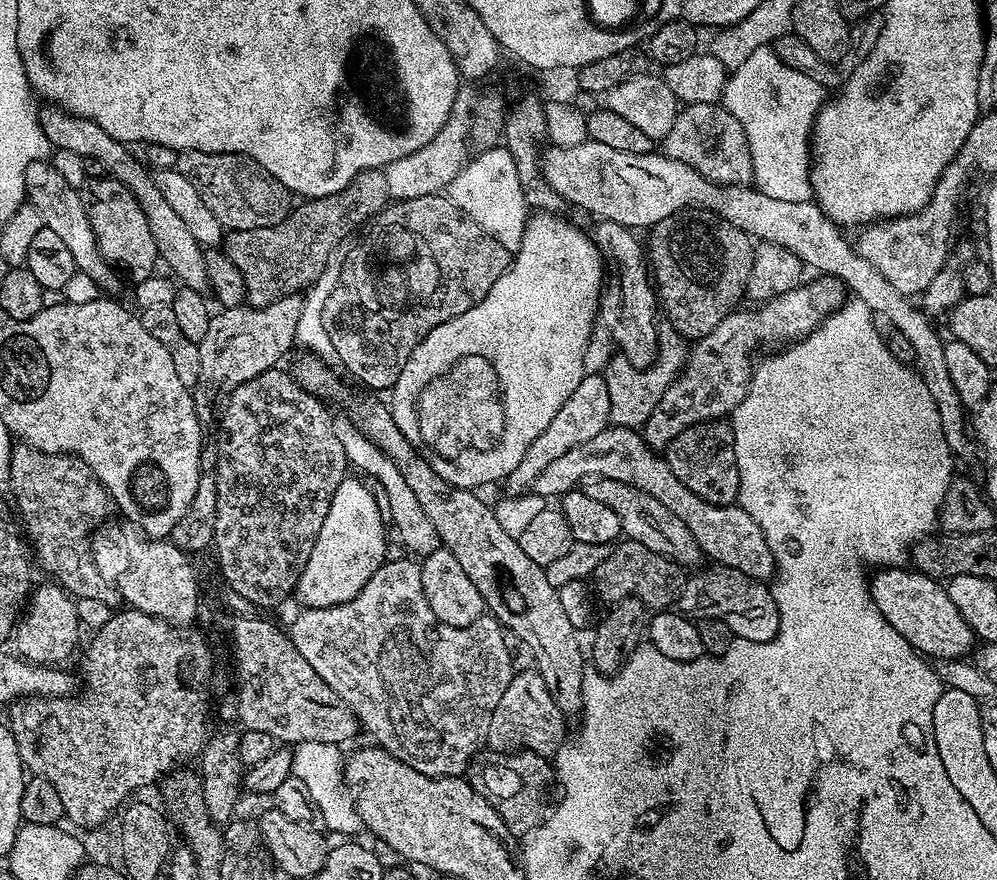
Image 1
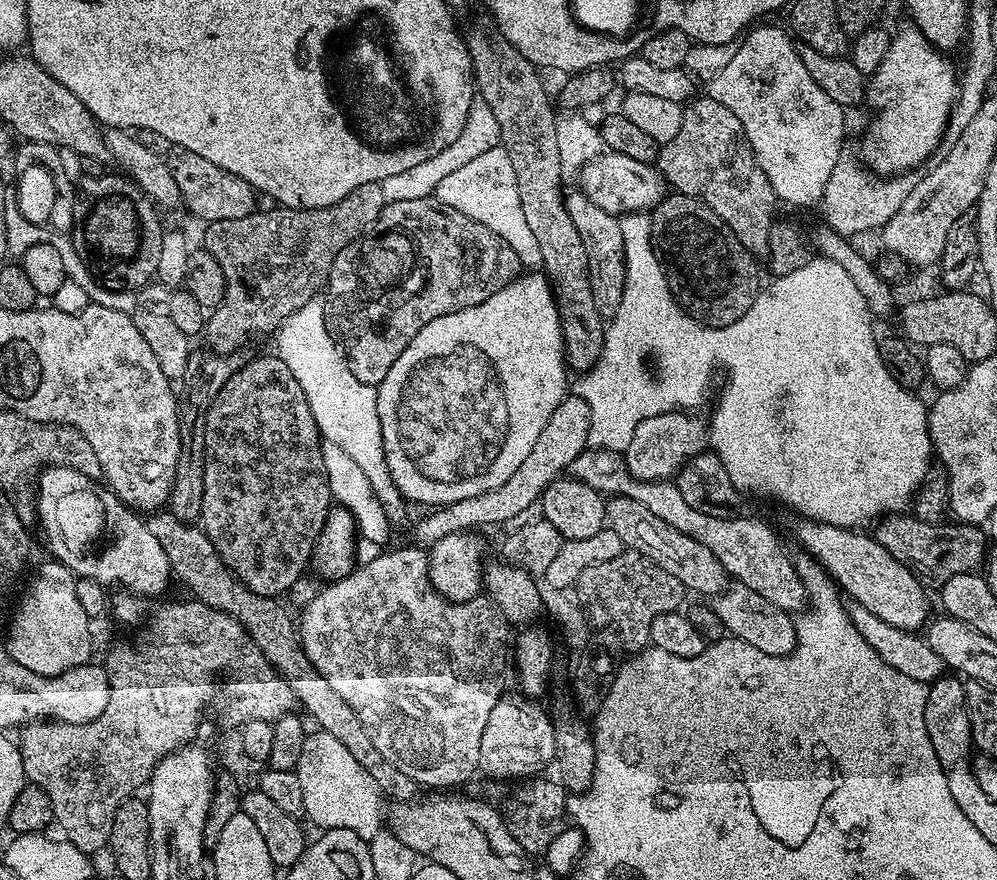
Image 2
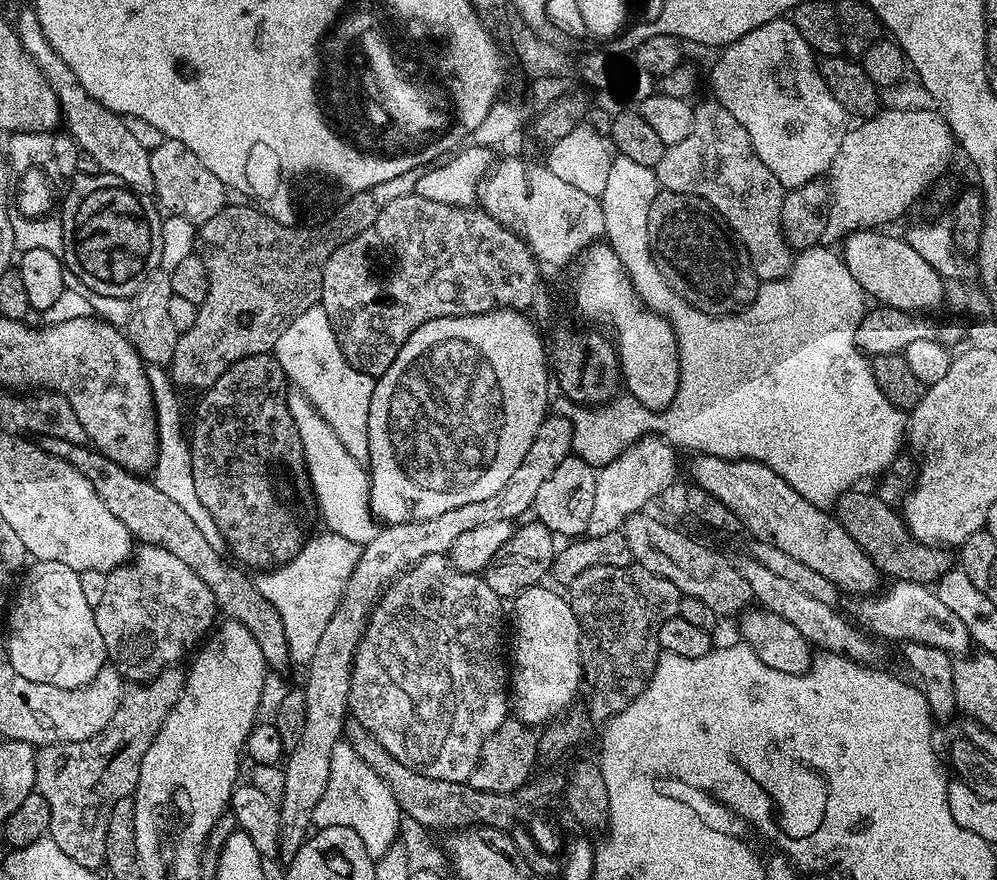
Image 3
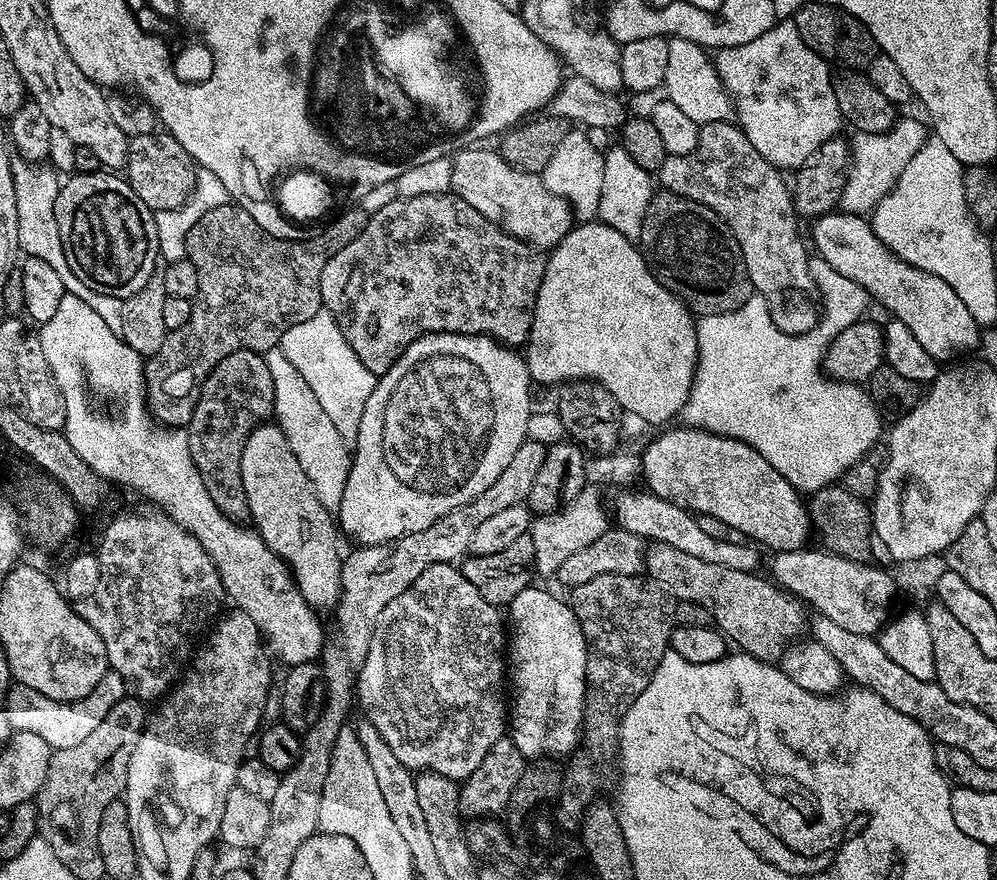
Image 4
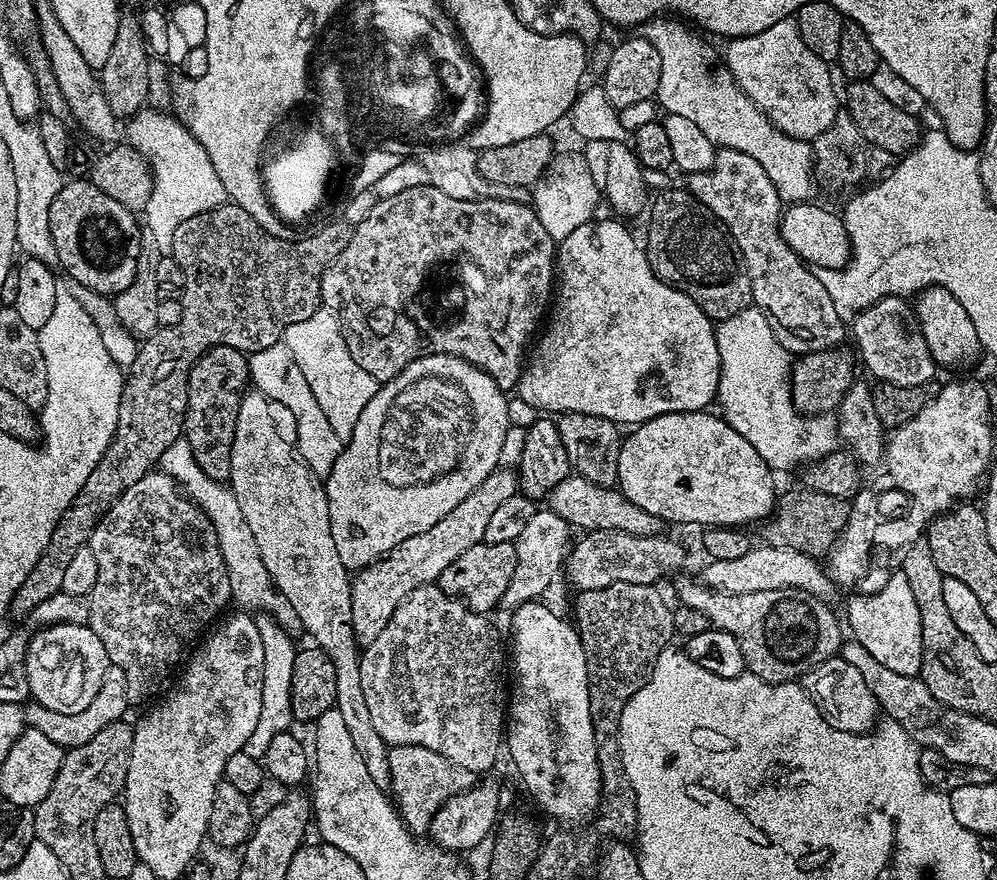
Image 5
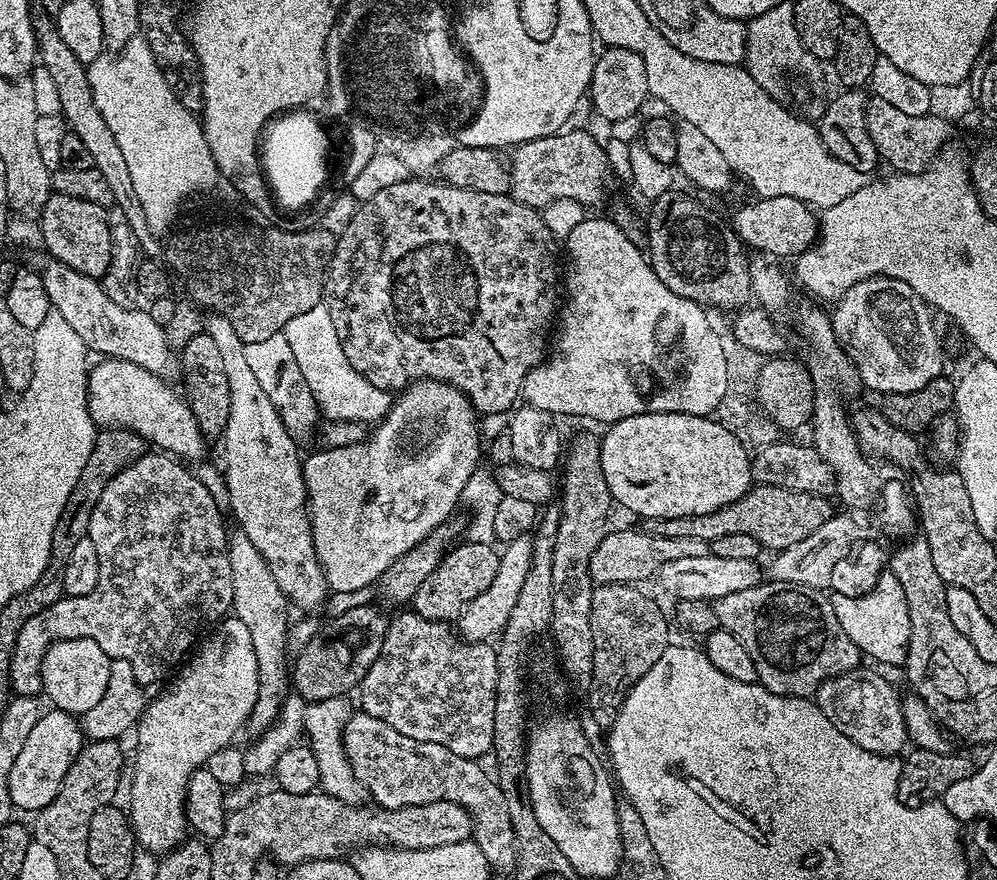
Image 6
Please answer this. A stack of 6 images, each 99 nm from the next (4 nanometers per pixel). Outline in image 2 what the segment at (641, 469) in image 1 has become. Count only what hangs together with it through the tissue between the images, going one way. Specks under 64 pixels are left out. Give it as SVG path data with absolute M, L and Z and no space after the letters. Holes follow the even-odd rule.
M589 446L578 458L574 458L570 469L571 479L586 482L594 491L607 494L609 497L625 496L634 498L634 502L642 502L646 510L651 510L662 522L674 526L674 530L682 530L686 538L694 538L694 542L702 542L718 562L728 571L733 581L750 586L750 590L758 590L766 602L778 606L778 610L789 614L799 614L806 608L806 586L796 573L793 557L784 553L776 532L768 524L760 520L751 520L747 514L734 518L710 518L710 514L702 514L702 510L694 510L690 502L682 498L682 490L672 480L639 480L630 474L624 465L621 453L611 452L605 448Z

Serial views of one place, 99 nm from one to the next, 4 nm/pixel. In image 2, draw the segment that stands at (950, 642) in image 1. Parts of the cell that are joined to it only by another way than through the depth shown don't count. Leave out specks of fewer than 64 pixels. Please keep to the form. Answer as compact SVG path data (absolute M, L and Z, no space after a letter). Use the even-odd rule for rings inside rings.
M807 518L799 522L801 524L796 528L797 542L808 551L805 553L811 559L824 567L835 587L845 597L852 596L848 598L866 606L870 614L878 614L882 622L890 622L890 626L898 626L907 632L916 632L929 623L925 585L914 573L906 570L906 566L902 566L902 562L898 562L894 554L886 550L886 546L879 544L875 535L868 533L867 536L864 530L839 528Z

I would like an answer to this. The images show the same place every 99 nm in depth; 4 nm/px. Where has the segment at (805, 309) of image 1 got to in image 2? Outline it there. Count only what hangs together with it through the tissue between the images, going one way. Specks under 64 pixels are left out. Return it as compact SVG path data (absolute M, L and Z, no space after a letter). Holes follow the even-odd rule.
M677 410L654 414L654 418L646 418L638 422L634 430L634 438L630 438L622 455L624 465L630 474L639 480L672 480L676 473L691 456L709 447L708 424L698 417L691 416L691 411Z

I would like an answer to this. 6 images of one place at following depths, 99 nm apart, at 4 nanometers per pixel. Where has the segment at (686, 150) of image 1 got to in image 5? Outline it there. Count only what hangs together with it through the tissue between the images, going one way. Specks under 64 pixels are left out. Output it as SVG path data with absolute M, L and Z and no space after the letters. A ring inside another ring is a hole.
M720 148L710 170L691 173L687 180L687 191L702 201L728 227L728 233L734 238L748 271L752 304L764 313L778 343L793 354L825 352L828 348L841 347L845 343L844 336L846 340L845 317L834 306L830 294L826 294L826 286L818 282L815 271L786 244L780 233L782 201L774 182L770 182L770 176L758 163L758 158L742 154L742 150Z

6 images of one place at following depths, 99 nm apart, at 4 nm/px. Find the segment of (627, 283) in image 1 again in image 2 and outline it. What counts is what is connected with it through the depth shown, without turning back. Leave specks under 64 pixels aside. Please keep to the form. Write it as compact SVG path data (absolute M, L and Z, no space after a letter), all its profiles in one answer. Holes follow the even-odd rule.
M579 190L569 191L564 197L564 205L570 214L570 222L574 222L574 230L578 230L578 238L582 238L582 246L586 246L588 277L596 304L602 310L615 309L626 283L620 221L606 210L594 206L594 202L590 202L590 198Z

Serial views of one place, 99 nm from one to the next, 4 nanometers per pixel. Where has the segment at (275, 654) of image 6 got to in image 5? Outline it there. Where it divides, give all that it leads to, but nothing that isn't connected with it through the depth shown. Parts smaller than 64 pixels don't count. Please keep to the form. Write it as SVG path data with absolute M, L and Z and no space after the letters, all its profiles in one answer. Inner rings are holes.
M260 614L255 617L258 626L258 634L262 636L262 710L258 713L258 726L254 726L254 734L246 738L244 751L250 754L250 758L263 761L266 749L270 746L270 741L278 734L289 731L293 727L292 703L290 702L290 682L294 678L294 658L296 657L297 645L292 645L292 640L287 636L285 625L277 624L271 616Z

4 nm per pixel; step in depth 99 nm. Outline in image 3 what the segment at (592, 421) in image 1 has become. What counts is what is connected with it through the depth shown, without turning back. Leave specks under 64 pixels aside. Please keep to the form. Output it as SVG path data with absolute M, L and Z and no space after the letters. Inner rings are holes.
M563 414L549 415L542 422L542 426L538 426L538 434L534 434L534 442L530 442L530 450L526 450L526 458L522 458L522 466L514 470L510 482L506 482L506 486L502 486L498 494L482 498L482 502L470 502L466 506L456 507L455 510L446 510L446 514L438 514L438 518L381 527L376 536L361 547L358 566L354 566L354 574L350 574L338 606L330 622L326 622L326 630L322 630L322 639L314 649L314 658L310 658L306 665L308 681L302 685L306 698L306 731L302 733L298 746L294 746L294 750L287 753L282 764L286 790L282 790L279 802L282 829L279 855L284 856L285 861L292 860L294 854L304 845L306 833L313 827L314 806L318 806L322 794L326 794L326 782L330 782L330 754L334 754L334 746L341 743L344 722L350 716L348 699L352 663L368 625L368 617L380 601L384 589L408 567L426 558L426 554L449 552L454 541L469 530L474 530L474 526L503 520L519 521L519 516L531 509L538 490L544 485L546 478L554 474L558 462L562 462L562 458L566 458L573 451L572 447L574 441L571 420Z

